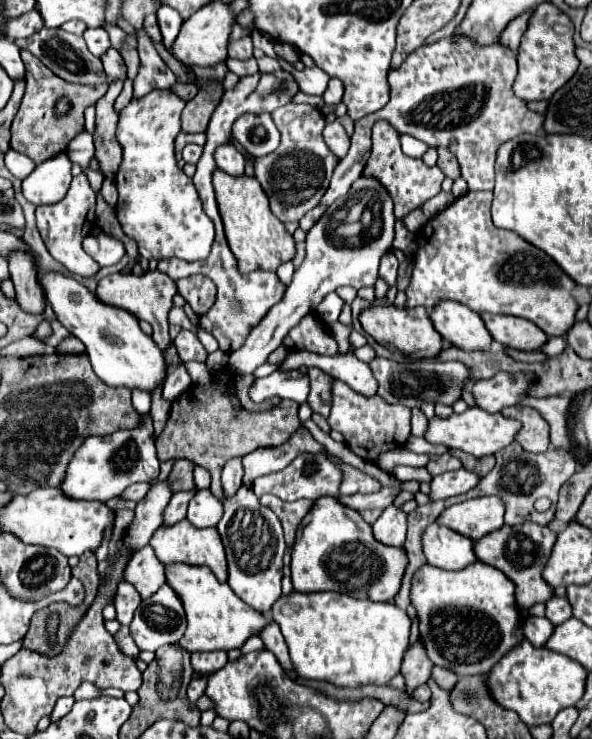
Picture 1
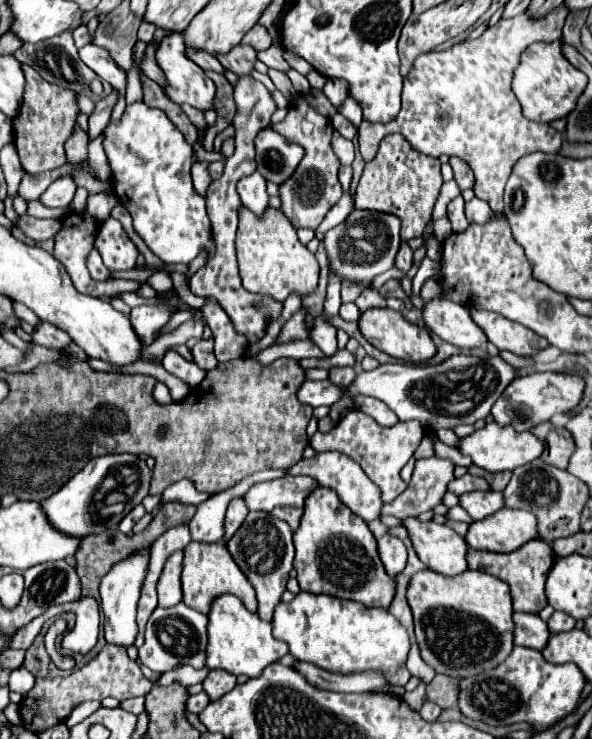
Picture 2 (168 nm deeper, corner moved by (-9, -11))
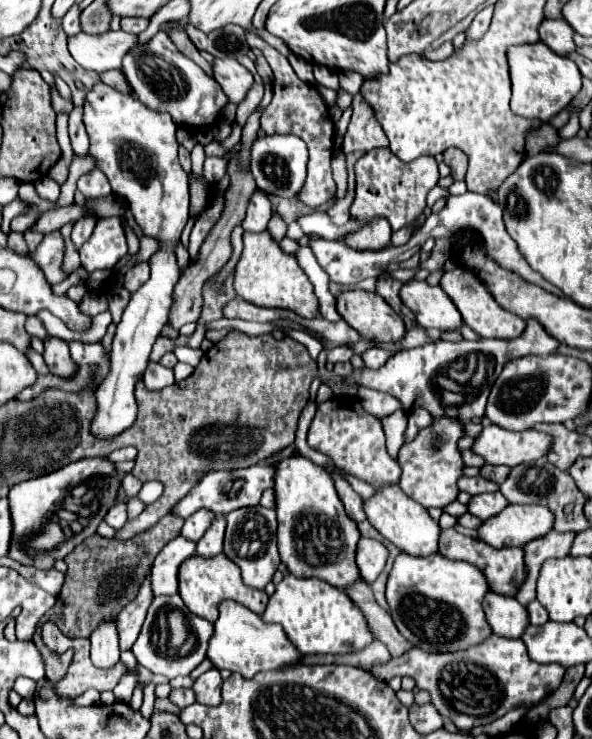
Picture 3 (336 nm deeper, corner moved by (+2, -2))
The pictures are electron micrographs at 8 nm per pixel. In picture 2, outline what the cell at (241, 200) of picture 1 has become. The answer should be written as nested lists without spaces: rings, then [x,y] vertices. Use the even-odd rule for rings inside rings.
[[[241,207],[237,231],[237,259],[243,287],[251,293],[267,295],[283,303],[291,293],[305,297],[317,289],[319,265],[315,255],[305,245],[301,245],[289,219],[273,207],[267,209],[267,215],[263,219],[255,219],[255,215],[247,211],[247,207]]]

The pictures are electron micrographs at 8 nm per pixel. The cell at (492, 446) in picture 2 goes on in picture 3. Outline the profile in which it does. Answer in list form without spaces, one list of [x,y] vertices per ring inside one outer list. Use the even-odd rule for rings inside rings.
[[[496,424],[484,426],[472,444],[472,452],[480,454],[486,460],[486,464],[504,464],[510,468],[544,456],[548,448],[550,436],[544,432],[508,432]]]

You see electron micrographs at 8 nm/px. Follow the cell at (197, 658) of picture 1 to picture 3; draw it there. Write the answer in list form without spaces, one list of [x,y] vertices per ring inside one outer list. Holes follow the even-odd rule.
[[[216,668],[204,672],[192,686],[196,694],[196,702],[206,706],[216,706],[220,702],[220,688],[222,688],[222,676]]]

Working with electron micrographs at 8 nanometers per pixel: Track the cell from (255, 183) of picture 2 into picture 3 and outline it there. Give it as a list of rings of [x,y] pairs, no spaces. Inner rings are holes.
[[[256,188],[248,202],[248,210],[246,210],[242,228],[248,232],[262,232],[268,226],[270,214],[272,214],[272,204],[268,200],[268,194],[264,194],[260,188]]]

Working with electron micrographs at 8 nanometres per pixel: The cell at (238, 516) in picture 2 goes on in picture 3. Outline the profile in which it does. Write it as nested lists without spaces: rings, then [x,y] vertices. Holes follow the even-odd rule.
[[[224,514],[222,516],[216,516],[212,526],[206,530],[206,534],[200,538],[198,542],[198,548],[196,548],[196,554],[204,556],[204,558],[210,558],[210,556],[216,556],[222,552],[222,538],[224,538],[224,528],[226,528],[226,518]]]

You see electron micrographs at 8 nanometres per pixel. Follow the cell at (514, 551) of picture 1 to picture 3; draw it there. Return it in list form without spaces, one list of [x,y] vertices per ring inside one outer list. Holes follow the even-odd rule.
[[[450,528],[450,530],[442,530],[442,534],[440,534],[440,554],[450,560],[464,560],[464,562],[478,566],[486,574],[490,590],[496,594],[502,594],[502,596],[516,596],[516,590],[520,590],[520,586],[524,584],[524,578],[526,578],[524,548],[516,548],[516,546],[492,548],[492,546],[484,544],[482,540],[462,536]]]

